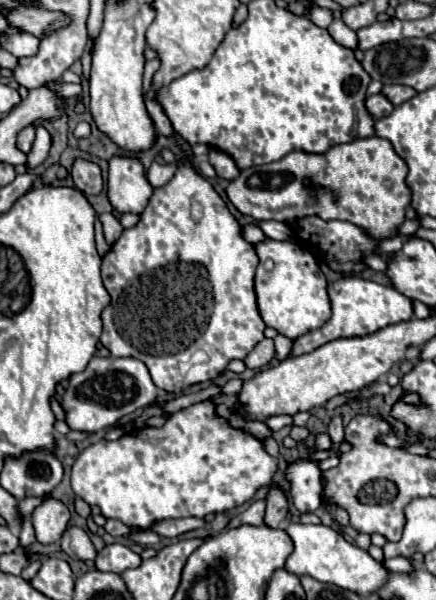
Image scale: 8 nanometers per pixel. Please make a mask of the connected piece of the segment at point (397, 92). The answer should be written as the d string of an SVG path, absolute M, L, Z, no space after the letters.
M383 86L383 94L397 106L397 104L403 104L409 98L413 98L417 92L409 86Z

